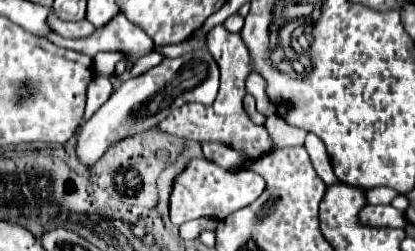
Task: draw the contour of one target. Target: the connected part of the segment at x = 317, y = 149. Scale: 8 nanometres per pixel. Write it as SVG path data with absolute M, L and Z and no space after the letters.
M309 133L307 139L305 139L305 149L307 149L309 157L311 157L311 163L313 163L315 171L317 171L317 175L319 175L327 185L337 183L337 177L335 177L335 173L333 173L333 169L331 169L329 155L327 155L325 145L321 143L321 139L319 139L317 135Z

